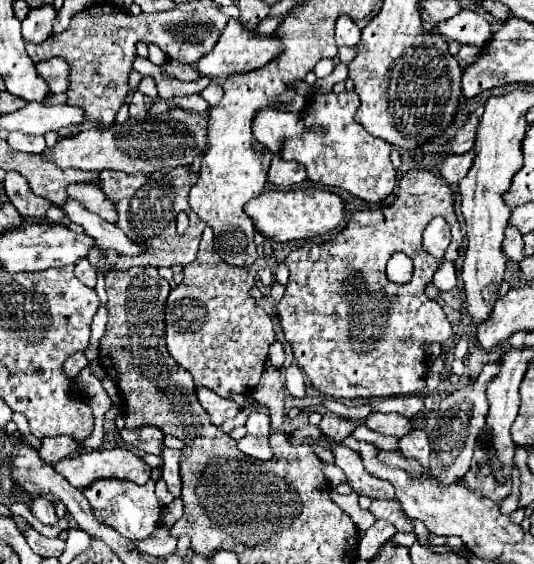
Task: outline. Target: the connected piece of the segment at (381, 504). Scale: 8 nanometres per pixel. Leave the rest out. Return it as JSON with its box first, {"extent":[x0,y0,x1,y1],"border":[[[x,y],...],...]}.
{"extent":[370,500,412,532],"border":[[[372,500],[370,512],[372,512],[378,520],[388,520],[388,522],[392,522],[398,532],[412,532],[412,524],[402,518],[402,508],[398,506],[396,500],[394,500],[394,502],[390,502],[390,500]]]}

